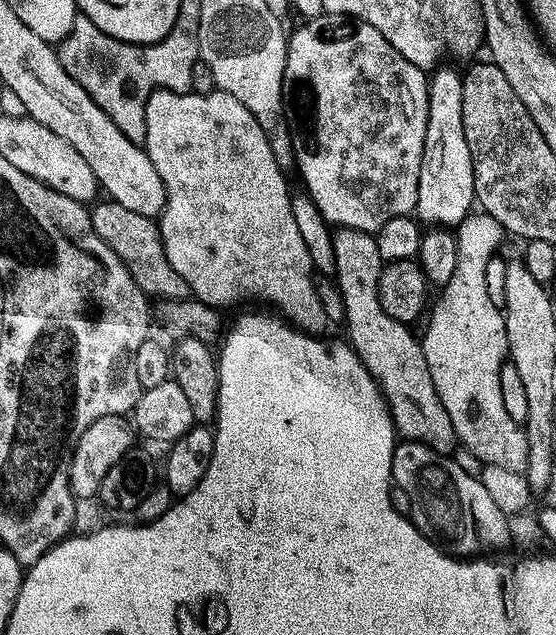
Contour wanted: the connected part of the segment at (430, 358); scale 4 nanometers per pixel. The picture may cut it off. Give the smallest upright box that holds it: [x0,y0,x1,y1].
[421,213,527,476]

